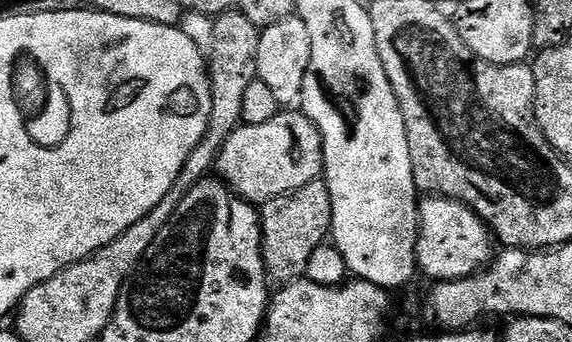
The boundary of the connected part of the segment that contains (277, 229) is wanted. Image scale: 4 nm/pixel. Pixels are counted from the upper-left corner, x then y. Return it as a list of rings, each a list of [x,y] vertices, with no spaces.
[[[318,179],[299,187],[287,195],[264,202],[261,214],[261,254],[270,282],[278,286],[289,285],[305,277],[307,262],[312,253],[330,240],[333,227],[331,191],[324,180]]]

